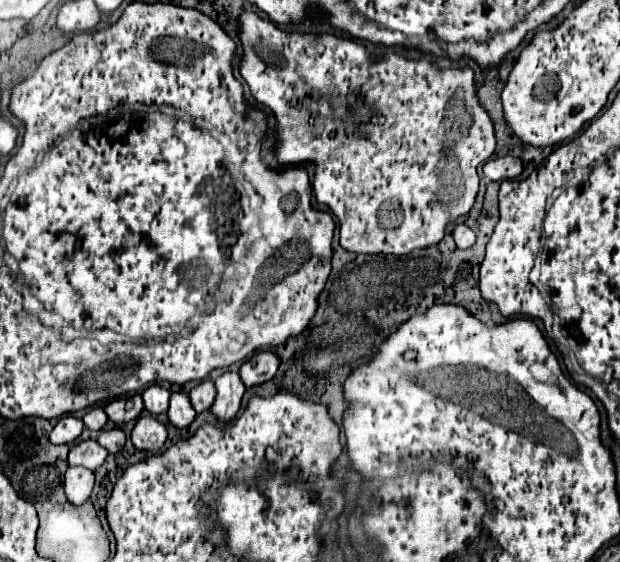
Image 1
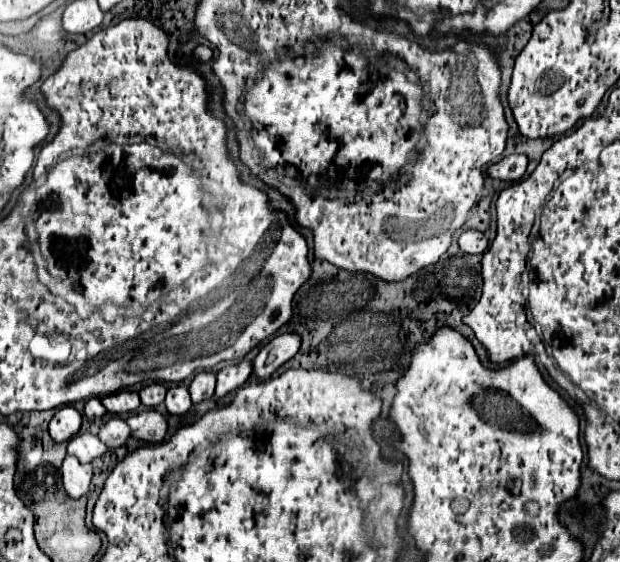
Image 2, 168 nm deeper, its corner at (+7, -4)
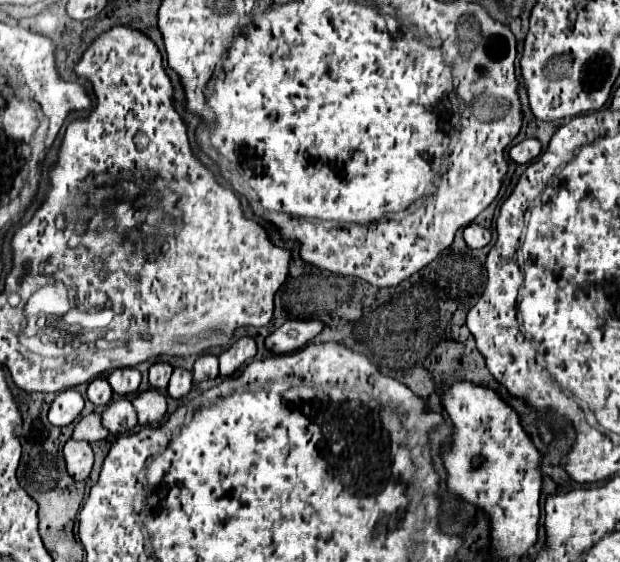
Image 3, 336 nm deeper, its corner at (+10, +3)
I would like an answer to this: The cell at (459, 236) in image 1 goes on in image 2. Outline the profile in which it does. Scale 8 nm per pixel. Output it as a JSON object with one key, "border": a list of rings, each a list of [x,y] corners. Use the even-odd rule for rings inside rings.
{"border":[[[465,231],[461,237],[459,237],[459,247],[461,251],[469,253],[469,255],[479,255],[479,253],[485,253],[487,251],[487,237],[483,235],[483,231]]]}

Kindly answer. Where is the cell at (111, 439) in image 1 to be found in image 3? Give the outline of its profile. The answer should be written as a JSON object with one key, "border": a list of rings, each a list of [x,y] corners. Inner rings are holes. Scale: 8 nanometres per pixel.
{"border":[[[114,398],[102,412],[102,424],[110,434],[126,434],[136,428],[136,412],[128,398]]]}

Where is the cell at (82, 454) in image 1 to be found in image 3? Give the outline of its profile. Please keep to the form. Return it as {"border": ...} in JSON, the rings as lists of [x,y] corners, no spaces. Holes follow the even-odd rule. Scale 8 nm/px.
{"border":[[[88,414],[84,416],[74,432],[72,432],[72,438],[74,440],[86,440],[86,442],[96,442],[96,440],[104,440],[110,432],[100,424],[100,416],[98,414]]]}

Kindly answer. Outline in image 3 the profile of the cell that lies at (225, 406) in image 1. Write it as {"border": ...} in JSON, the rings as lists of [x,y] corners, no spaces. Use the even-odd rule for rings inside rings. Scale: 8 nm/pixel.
{"border":[[[242,338],[234,342],[228,350],[224,350],[218,360],[220,360],[220,376],[230,378],[234,372],[248,360],[252,360],[256,354],[256,342],[252,338]]]}

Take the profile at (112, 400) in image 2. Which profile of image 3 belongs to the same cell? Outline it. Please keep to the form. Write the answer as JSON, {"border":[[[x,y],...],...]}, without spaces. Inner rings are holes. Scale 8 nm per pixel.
{"border":[[[118,368],[108,376],[112,392],[118,396],[132,396],[140,386],[140,372],[136,368]]]}

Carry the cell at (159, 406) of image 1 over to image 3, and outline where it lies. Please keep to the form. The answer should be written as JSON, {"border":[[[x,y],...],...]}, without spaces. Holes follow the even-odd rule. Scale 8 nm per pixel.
{"border":[[[152,364],[150,372],[148,372],[148,382],[150,382],[152,388],[164,392],[170,376],[172,376],[172,366],[170,364]]]}

